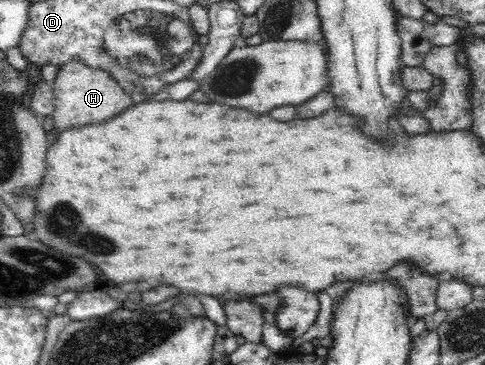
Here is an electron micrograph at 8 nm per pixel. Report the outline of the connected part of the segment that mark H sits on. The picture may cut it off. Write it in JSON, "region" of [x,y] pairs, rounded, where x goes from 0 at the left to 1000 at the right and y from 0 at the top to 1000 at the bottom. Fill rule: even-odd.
{"region":[[[146,164],[115,192],[113,222],[107,227],[111,249],[107,321],[111,348],[122,359],[155,342],[188,342],[188,337],[221,332],[274,288],[270,263],[262,260],[245,225],[212,189],[188,186],[163,164]]]}

